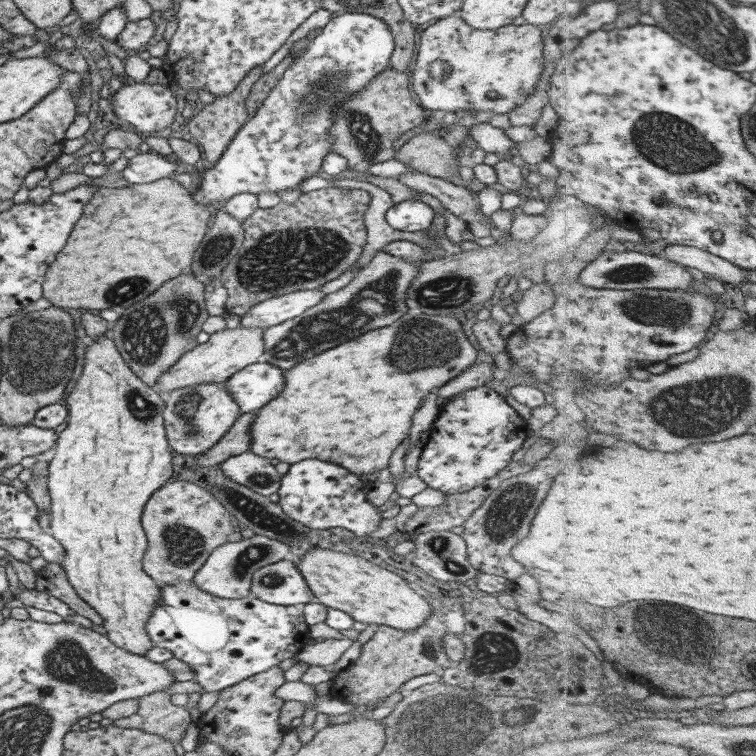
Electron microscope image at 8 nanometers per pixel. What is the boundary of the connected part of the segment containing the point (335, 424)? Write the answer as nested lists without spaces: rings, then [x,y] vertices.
[[[410,311],[400,317],[396,322],[384,328],[377,328],[366,332],[366,335],[358,336],[354,340],[334,346],[324,351],[324,348],[317,353],[316,356],[303,360],[300,364],[294,365],[292,368],[284,371],[285,381],[283,382],[282,392],[274,397],[268,404],[262,406],[256,411],[255,417],[249,426],[251,436],[251,445],[249,450],[262,458],[276,458],[279,462],[286,464],[296,464],[300,460],[306,458],[317,458],[318,460],[330,461],[332,464],[341,465],[354,474],[372,474],[383,468],[389,468],[389,460],[393,450],[404,440],[409,438],[410,420],[414,416],[414,412],[418,410],[418,406],[422,404],[426,392],[430,392],[432,388],[440,388],[449,380],[457,377],[460,373],[472,366],[478,356],[476,348],[470,344],[468,338],[462,331],[460,321],[454,315],[429,315],[419,311]]]

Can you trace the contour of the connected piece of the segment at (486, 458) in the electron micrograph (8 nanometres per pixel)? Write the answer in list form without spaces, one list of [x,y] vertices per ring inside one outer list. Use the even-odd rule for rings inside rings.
[[[486,385],[459,392],[441,406],[436,420],[429,428],[428,442],[417,450],[417,475],[434,490],[450,495],[468,492],[506,468],[511,462],[512,454],[521,448],[535,425],[518,415],[505,399]]]

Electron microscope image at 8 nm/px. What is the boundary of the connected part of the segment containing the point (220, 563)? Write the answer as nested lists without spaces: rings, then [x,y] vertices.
[[[254,535],[252,538],[242,541],[224,544],[216,548],[208,557],[207,562],[196,572],[194,585],[200,591],[209,592],[214,596],[224,599],[240,599],[251,595],[251,576],[256,570],[279,562],[280,560],[291,558],[290,547],[288,545],[266,536]]]

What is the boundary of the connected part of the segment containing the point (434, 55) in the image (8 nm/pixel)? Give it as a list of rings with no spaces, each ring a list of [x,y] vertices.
[[[458,14],[438,19],[435,24],[419,30],[418,58],[414,64],[412,86],[422,102],[421,107],[430,110],[472,115],[477,110],[492,110],[496,114],[508,114],[534,92],[544,67],[543,37],[546,28],[524,23],[506,25],[496,30],[476,30]]]

